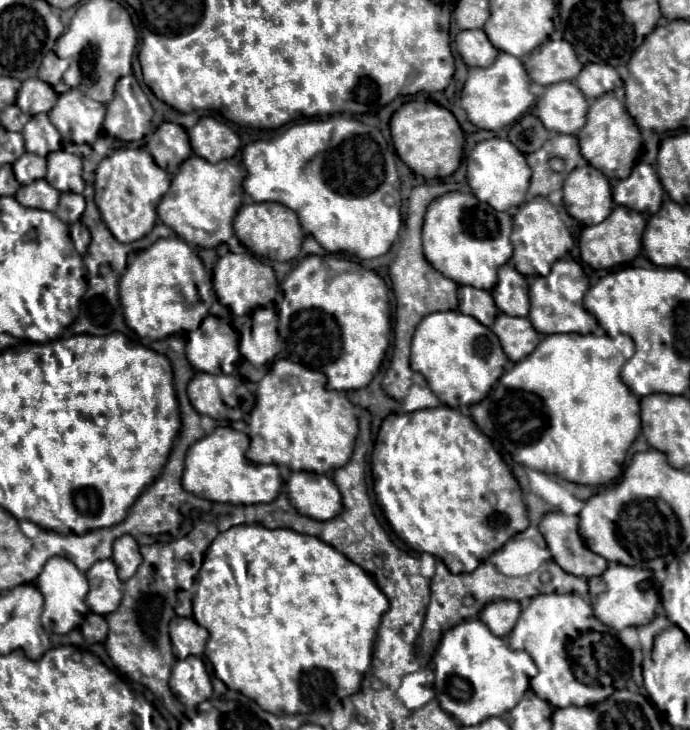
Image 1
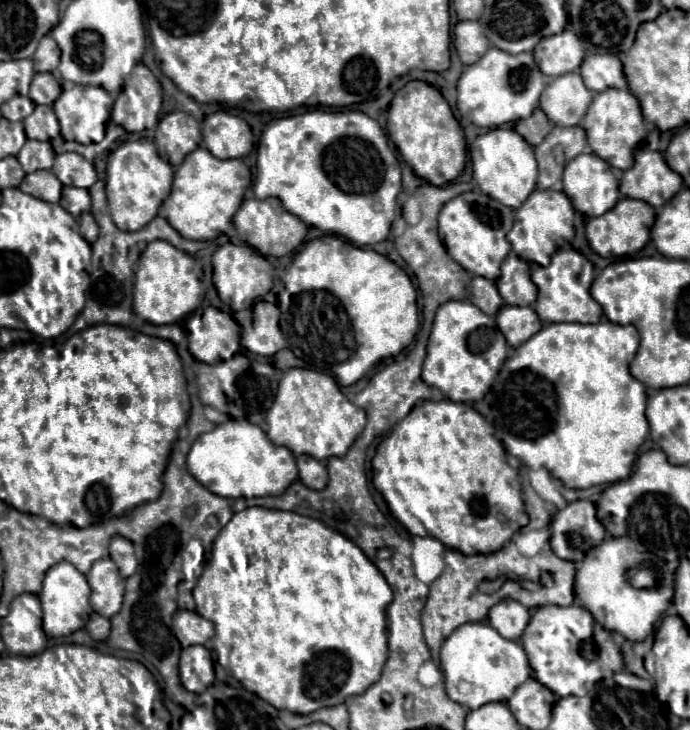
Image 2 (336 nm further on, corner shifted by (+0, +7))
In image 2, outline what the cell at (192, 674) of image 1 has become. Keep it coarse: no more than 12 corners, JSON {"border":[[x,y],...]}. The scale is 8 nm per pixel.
{"border":[[204,645],[182,649],[180,679],[192,693],[214,682],[214,665]]}

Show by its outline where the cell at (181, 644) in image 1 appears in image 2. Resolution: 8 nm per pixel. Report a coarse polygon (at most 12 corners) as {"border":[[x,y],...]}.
{"border":[[176,611],[172,632],[182,647],[204,645],[214,625],[196,611]]}

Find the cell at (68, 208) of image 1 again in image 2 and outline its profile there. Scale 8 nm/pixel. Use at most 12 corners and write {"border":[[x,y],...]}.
{"border":[[64,187],[60,205],[80,217],[90,211],[86,189]]}

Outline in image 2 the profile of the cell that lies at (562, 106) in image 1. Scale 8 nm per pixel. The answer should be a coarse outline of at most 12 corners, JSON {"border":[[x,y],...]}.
{"border":[[580,73],[556,77],[540,97],[552,123],[572,127],[592,101]]}

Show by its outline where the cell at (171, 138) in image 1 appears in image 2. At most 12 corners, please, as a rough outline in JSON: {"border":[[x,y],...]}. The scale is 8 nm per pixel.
{"border":[[168,113],[156,129],[162,159],[178,167],[202,139],[188,113]]}

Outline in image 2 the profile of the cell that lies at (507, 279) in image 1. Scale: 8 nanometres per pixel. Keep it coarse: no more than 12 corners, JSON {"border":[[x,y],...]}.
{"border":[[508,253],[496,281],[508,305],[534,305],[530,267]]}

